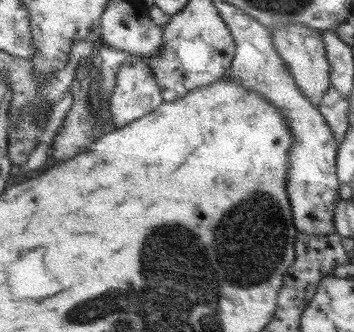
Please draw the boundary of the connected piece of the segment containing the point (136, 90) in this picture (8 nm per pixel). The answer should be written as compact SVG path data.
M133 57L119 69L118 81L114 95L110 98L111 123L116 128L125 127L126 124L142 118L155 111L163 102L162 89L155 82L155 75L144 61L144 57Z

